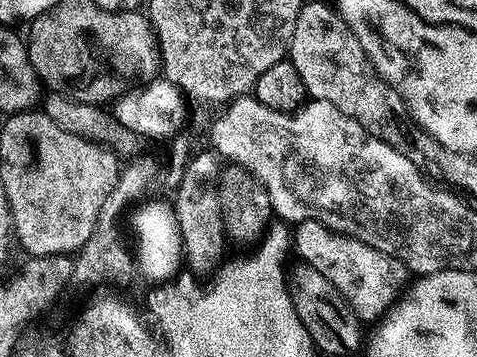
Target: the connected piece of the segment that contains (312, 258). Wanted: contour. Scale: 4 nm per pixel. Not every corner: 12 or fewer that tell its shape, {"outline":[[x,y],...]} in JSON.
{"outline":[[315,219],[293,228],[305,266],[359,320],[381,320],[407,290],[399,259]]}

